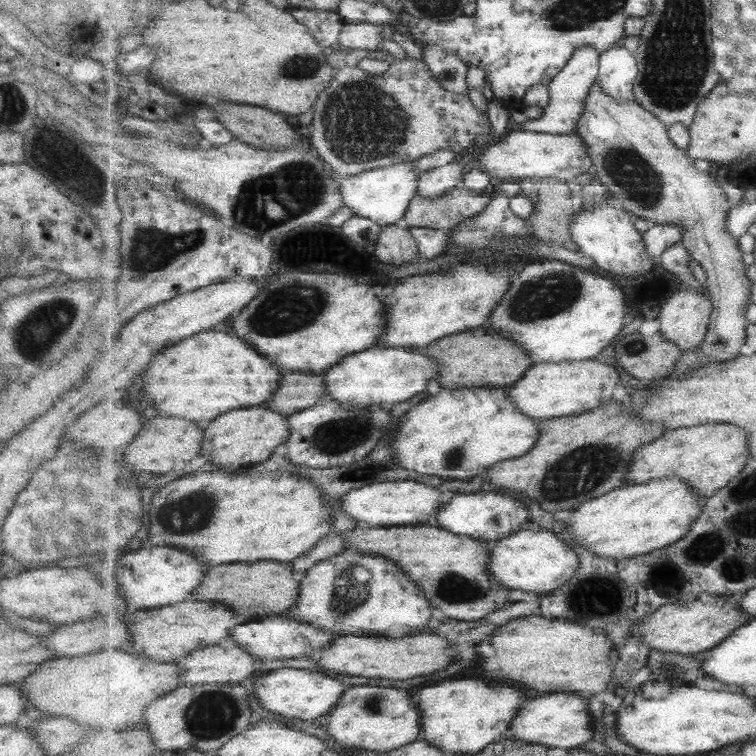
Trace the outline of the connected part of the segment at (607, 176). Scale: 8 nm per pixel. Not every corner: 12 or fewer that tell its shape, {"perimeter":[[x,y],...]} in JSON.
{"perimeter":[[599,80],[575,133],[612,200],[683,228],[713,303],[697,364],[747,341],[752,273],[731,204],[668,127]]}

